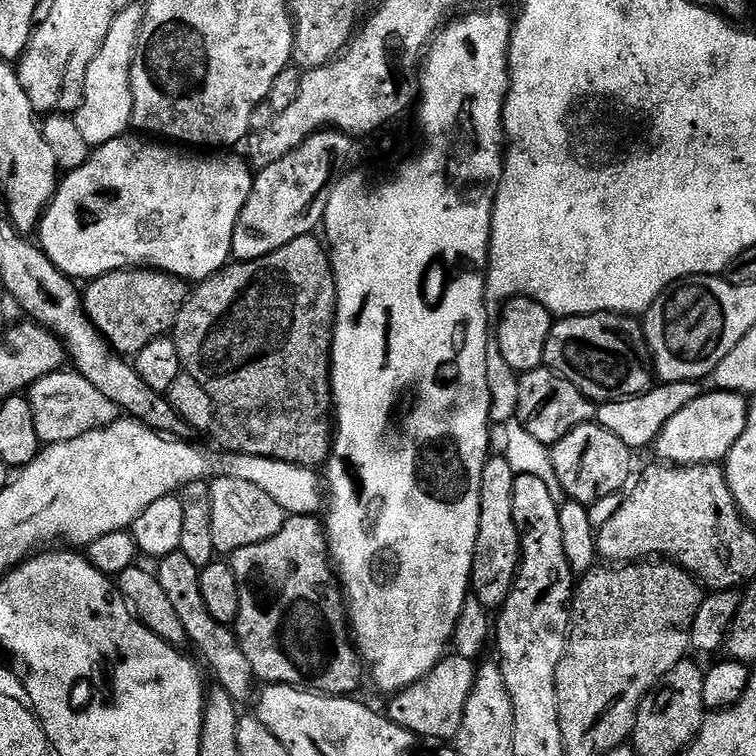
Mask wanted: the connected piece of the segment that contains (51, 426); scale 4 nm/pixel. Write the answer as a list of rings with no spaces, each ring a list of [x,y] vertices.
[[[74,370],[51,372],[41,380],[36,380],[27,389],[26,399],[34,414],[38,438],[45,445],[82,438],[82,434],[105,428],[122,416],[120,408],[114,406],[110,398],[105,398],[95,386],[90,386],[90,382],[86,382],[86,378],[82,378]]]

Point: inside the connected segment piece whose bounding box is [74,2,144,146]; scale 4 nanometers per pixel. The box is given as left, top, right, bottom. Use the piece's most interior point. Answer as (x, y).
(105, 113)

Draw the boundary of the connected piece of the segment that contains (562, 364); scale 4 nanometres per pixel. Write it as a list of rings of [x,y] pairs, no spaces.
[[[595,312],[557,319],[550,338],[546,338],[544,364],[574,382],[593,402],[638,396],[654,384],[643,323],[636,316],[625,316],[622,312]]]

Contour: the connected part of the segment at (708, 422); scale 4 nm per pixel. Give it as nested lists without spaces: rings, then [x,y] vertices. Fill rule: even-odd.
[[[711,391],[696,396],[690,406],[682,406],[682,410],[662,426],[654,445],[661,461],[673,466],[714,464],[723,461],[734,442],[742,438],[748,421],[749,397],[739,392]]]

